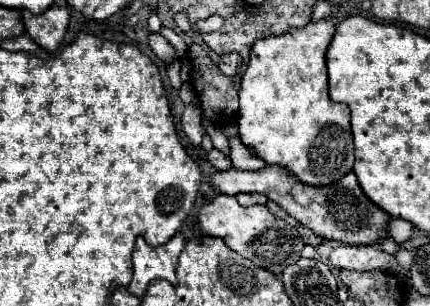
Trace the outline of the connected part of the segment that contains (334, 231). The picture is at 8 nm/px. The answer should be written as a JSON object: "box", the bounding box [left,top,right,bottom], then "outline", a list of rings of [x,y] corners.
{"box":[210,165,390,245],"outline":[[[266,165],[260,171],[240,171],[232,167],[210,175],[210,185],[218,193],[226,195],[262,193],[268,199],[276,201],[298,223],[314,229],[316,233],[322,233],[322,237],[326,237],[328,241],[342,241],[350,245],[376,245],[382,237],[386,237],[386,223],[390,221],[390,215],[368,201],[354,173],[348,173],[338,185],[330,185],[330,189],[306,189],[306,185],[298,185],[294,177],[286,177],[286,173],[282,173],[282,169],[278,169],[276,165]]]}

